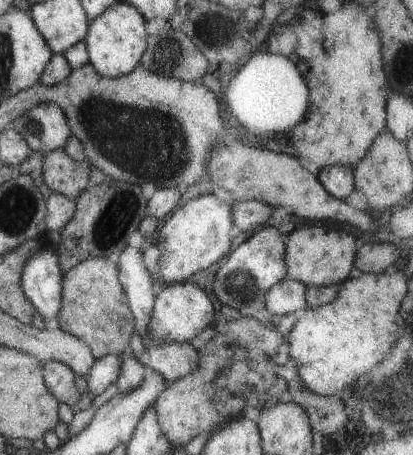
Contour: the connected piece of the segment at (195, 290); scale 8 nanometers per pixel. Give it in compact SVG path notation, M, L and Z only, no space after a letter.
M186 280L182 283L163 286L156 290L153 313L149 321L149 339L153 343L189 342L214 324L214 309L209 293L197 283Z

